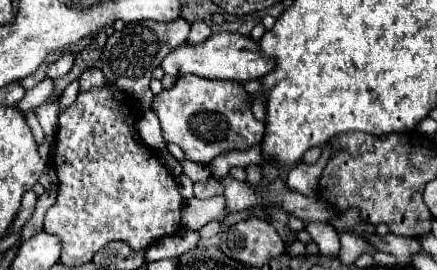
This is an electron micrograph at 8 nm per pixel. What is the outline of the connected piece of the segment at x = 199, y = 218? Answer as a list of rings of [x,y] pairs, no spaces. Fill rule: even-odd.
[[[216,195],[216,197],[206,199],[206,201],[190,199],[190,201],[186,201],[186,207],[182,209],[182,223],[186,223],[186,229],[198,231],[200,227],[204,227],[210,221],[224,223],[224,219],[228,215],[230,213],[226,209],[226,197],[224,195]]]

